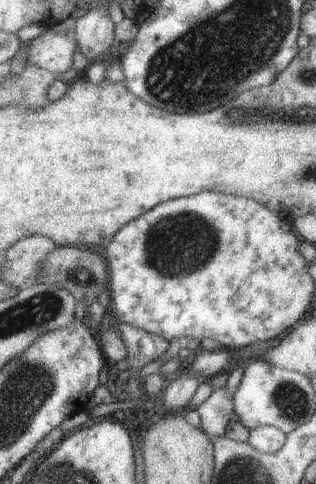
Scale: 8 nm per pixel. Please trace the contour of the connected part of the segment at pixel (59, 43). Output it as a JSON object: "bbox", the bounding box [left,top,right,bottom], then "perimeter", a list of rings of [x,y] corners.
{"bbox":[28,28,78,75],"perimeter":[[[47,28],[38,38],[29,42],[28,63],[40,66],[54,75],[62,74],[72,69],[74,54],[78,50],[78,40],[76,40],[75,35],[68,36],[68,33],[56,33]]]}

